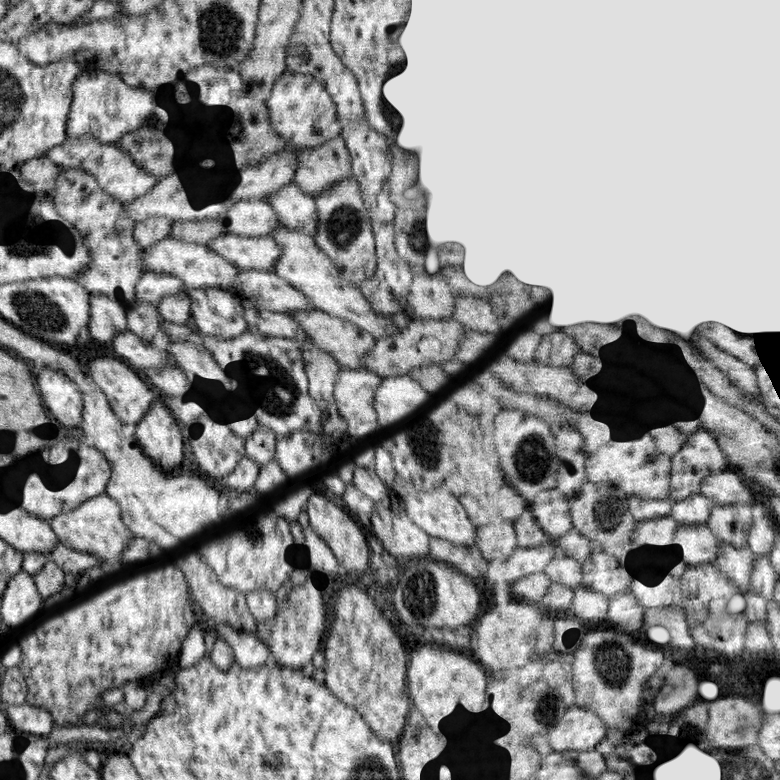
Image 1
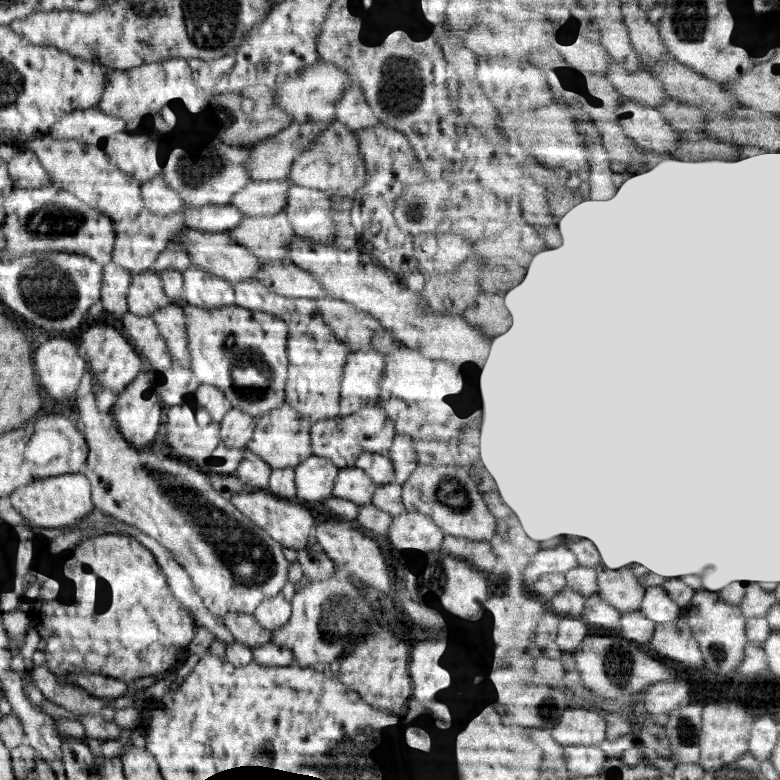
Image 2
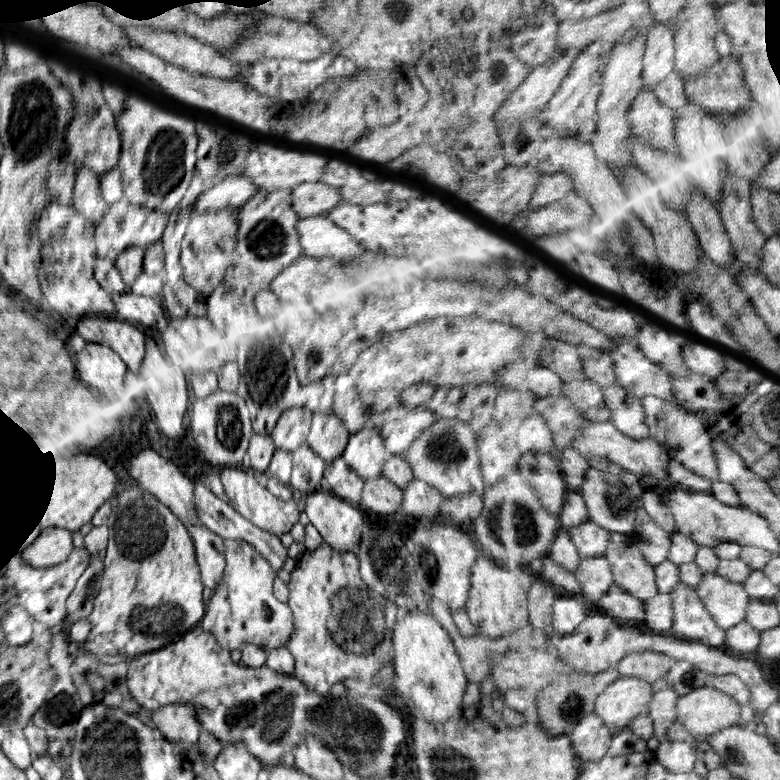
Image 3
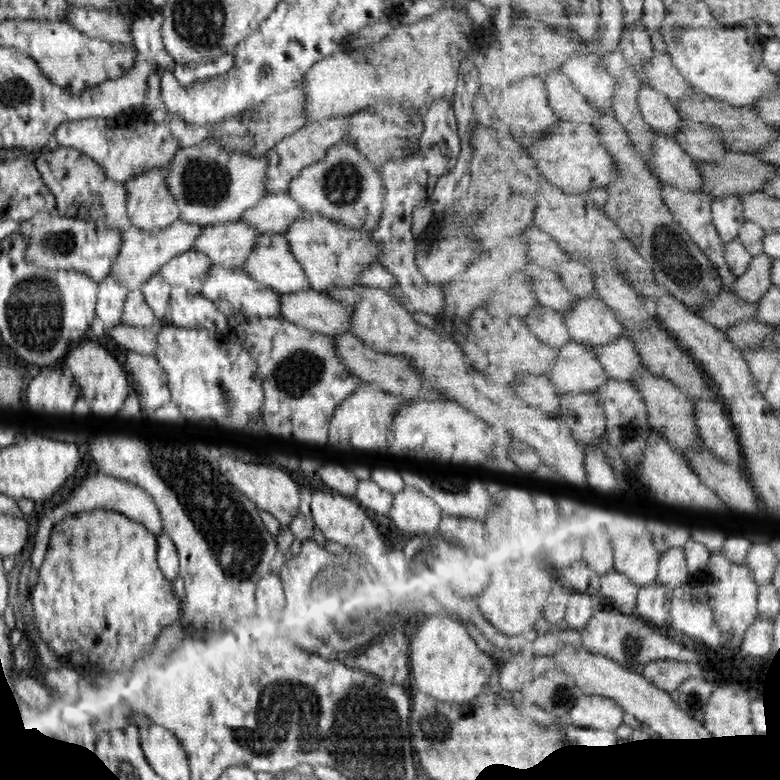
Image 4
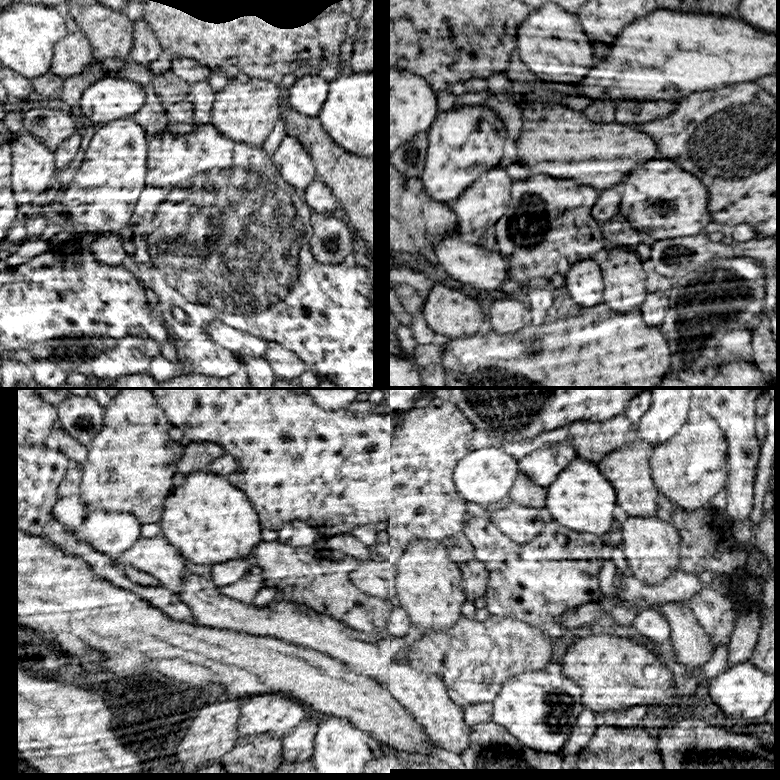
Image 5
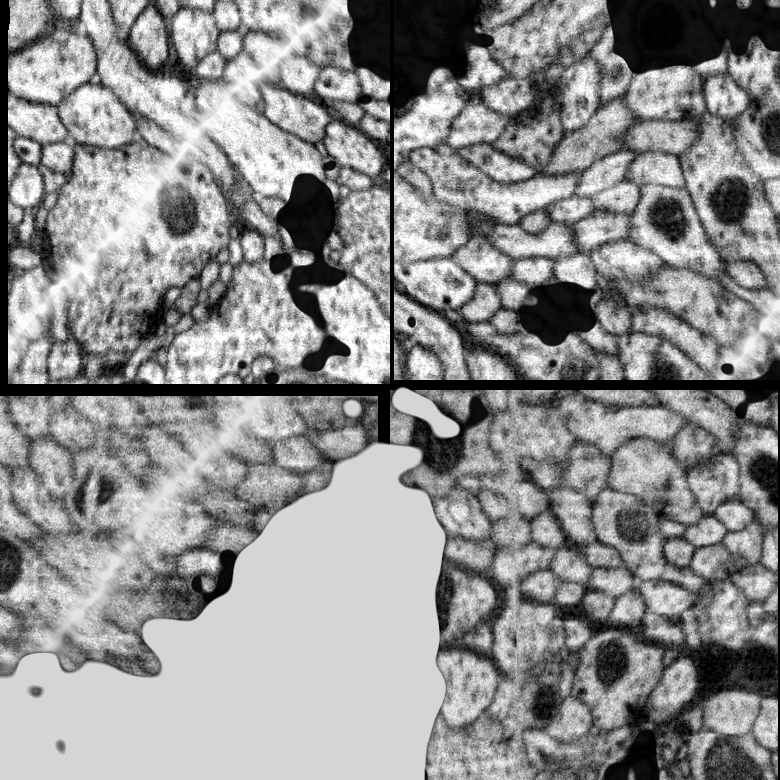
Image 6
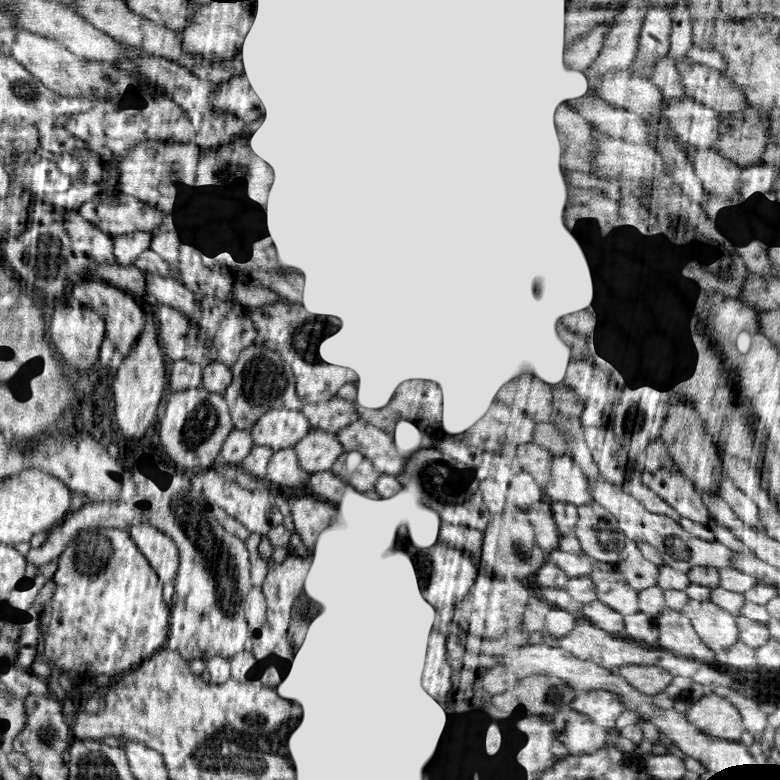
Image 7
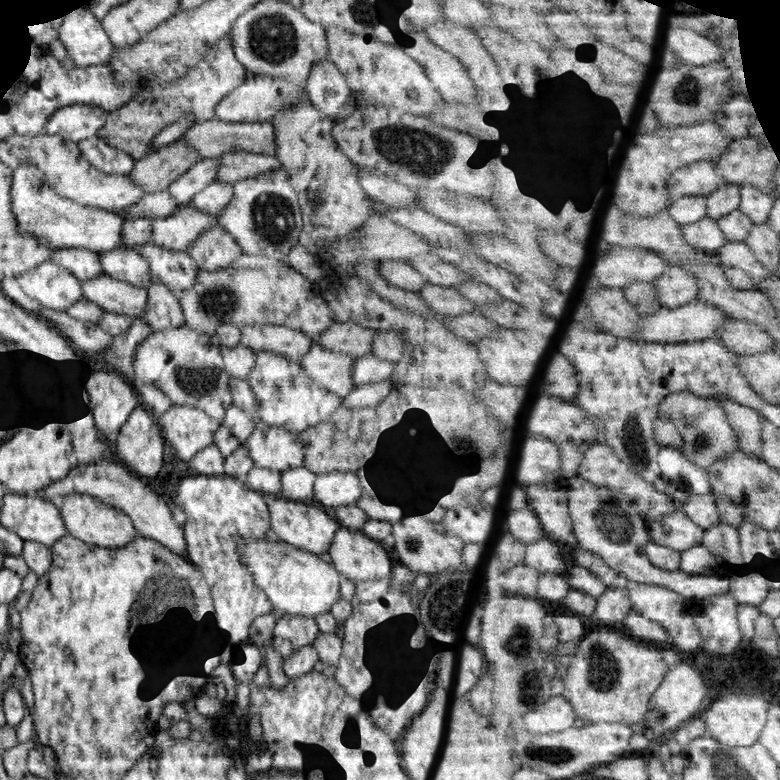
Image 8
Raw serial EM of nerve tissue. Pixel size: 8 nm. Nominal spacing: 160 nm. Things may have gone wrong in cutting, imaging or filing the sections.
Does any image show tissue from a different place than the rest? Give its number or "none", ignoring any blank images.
5

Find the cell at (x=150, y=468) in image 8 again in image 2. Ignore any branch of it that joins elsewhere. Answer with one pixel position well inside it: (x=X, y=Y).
(x=138, y=412)

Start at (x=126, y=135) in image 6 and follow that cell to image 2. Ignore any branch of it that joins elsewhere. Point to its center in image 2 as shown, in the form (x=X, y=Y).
(x=55, y=502)

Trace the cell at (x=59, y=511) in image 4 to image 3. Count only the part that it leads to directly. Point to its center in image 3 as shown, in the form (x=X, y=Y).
(x=210, y=549)

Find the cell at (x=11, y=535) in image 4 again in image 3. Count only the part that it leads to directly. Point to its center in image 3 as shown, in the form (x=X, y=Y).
(x=52, y=548)

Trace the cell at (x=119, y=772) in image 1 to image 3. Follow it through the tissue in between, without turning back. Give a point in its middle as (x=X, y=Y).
(x=177, y=721)

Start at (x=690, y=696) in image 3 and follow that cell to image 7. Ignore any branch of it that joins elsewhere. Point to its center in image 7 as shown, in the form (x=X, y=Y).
(x=716, y=714)

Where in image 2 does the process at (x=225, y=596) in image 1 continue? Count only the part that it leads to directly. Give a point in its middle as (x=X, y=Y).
(x=246, y=629)

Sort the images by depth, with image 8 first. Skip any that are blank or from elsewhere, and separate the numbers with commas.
8, 6, 1, 2, 4, 7, 3

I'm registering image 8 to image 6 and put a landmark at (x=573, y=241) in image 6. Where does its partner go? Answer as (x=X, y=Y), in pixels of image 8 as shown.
(x=184, y=240)

